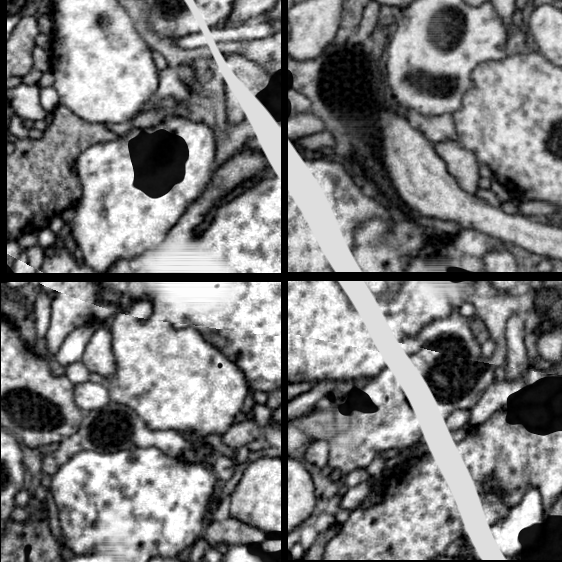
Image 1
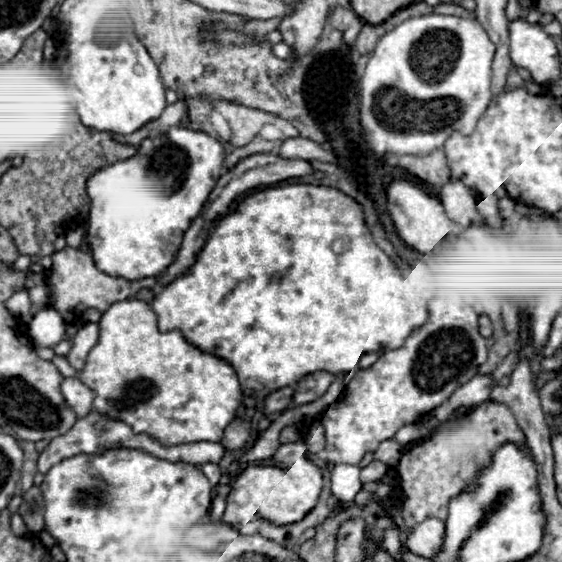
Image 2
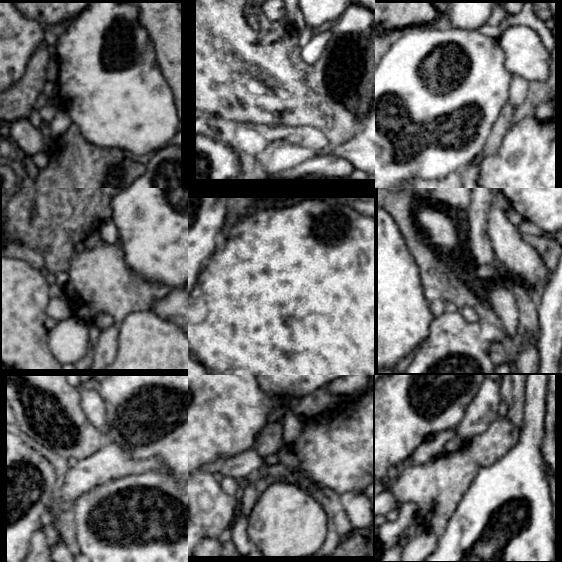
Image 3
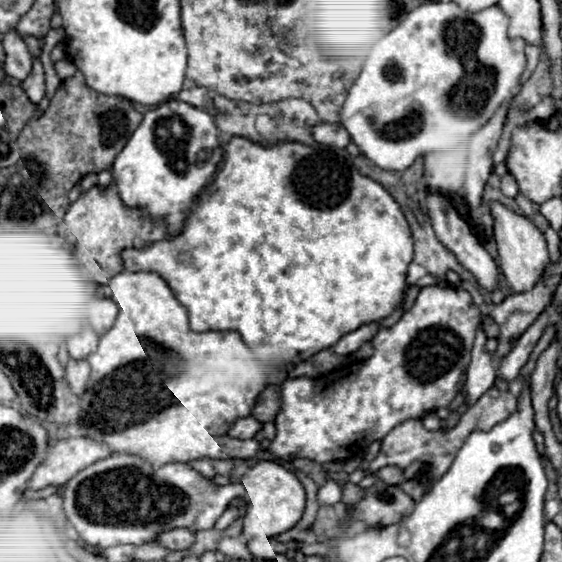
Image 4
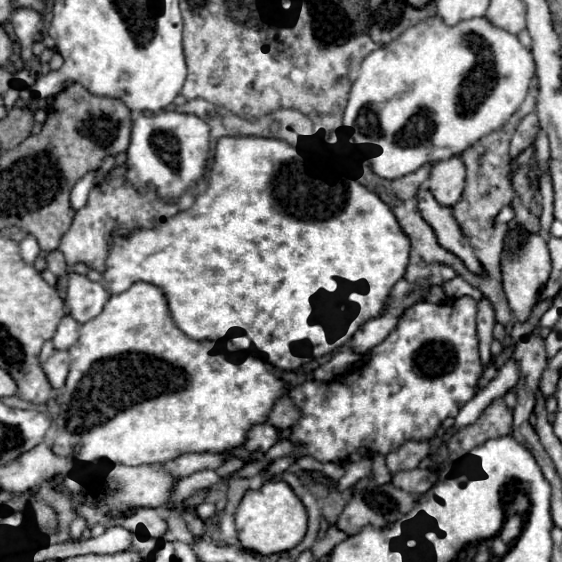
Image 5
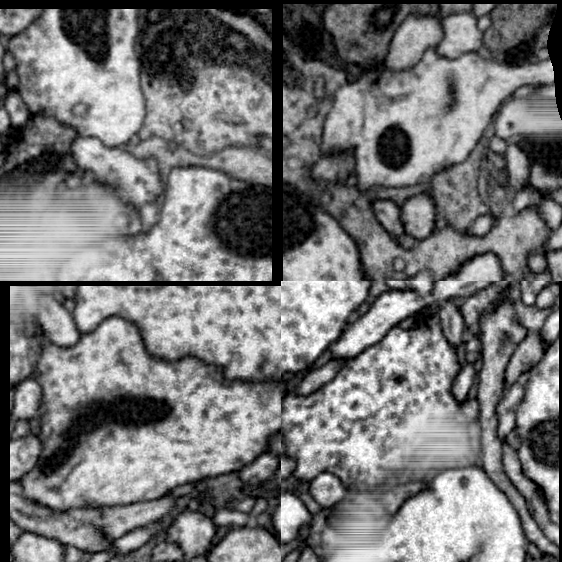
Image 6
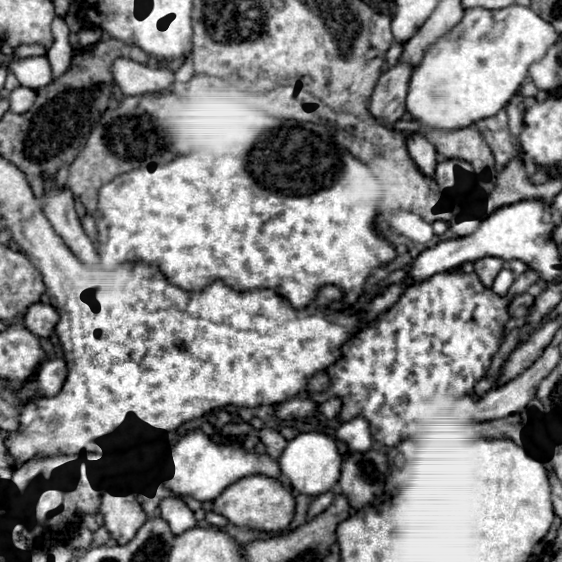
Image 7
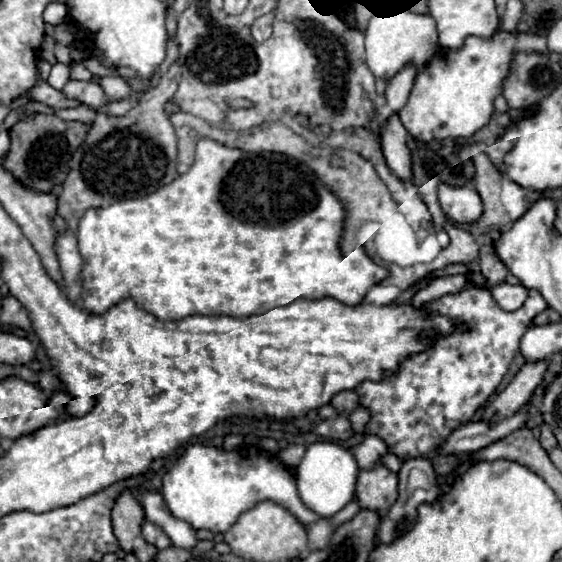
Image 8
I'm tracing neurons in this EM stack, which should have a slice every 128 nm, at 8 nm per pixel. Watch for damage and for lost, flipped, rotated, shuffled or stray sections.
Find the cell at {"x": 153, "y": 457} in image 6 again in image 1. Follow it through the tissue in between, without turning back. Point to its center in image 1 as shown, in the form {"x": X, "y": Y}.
{"x": 177, "y": 382}

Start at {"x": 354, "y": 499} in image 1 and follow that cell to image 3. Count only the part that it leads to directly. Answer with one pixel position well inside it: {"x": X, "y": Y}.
{"x": 382, "y": 504}

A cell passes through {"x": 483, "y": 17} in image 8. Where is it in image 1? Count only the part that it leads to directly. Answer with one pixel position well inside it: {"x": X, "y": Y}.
{"x": 557, "y": 39}

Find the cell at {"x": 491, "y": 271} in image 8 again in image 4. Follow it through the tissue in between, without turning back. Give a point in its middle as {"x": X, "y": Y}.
{"x": 480, "y": 379}

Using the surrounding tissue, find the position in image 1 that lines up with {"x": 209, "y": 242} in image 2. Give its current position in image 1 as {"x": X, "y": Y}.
{"x": 200, "y": 227}

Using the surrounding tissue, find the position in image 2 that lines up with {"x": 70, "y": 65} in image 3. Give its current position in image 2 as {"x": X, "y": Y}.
{"x": 63, "y": 42}

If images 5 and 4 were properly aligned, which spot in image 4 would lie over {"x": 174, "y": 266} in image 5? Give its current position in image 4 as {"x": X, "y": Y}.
{"x": 175, "y": 253}

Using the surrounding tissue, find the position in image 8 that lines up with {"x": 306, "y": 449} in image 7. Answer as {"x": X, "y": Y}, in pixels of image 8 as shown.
{"x": 319, "y": 470}

